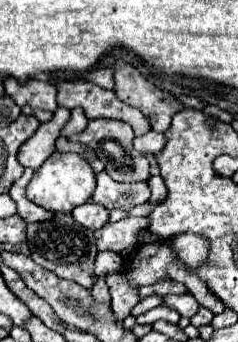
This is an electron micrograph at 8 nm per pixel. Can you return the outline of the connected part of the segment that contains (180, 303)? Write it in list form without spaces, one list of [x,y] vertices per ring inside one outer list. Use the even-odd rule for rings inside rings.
[[[187,293],[187,295],[167,295],[165,305],[177,309],[183,317],[191,317],[199,309],[199,303],[195,301],[195,297],[191,293]]]

